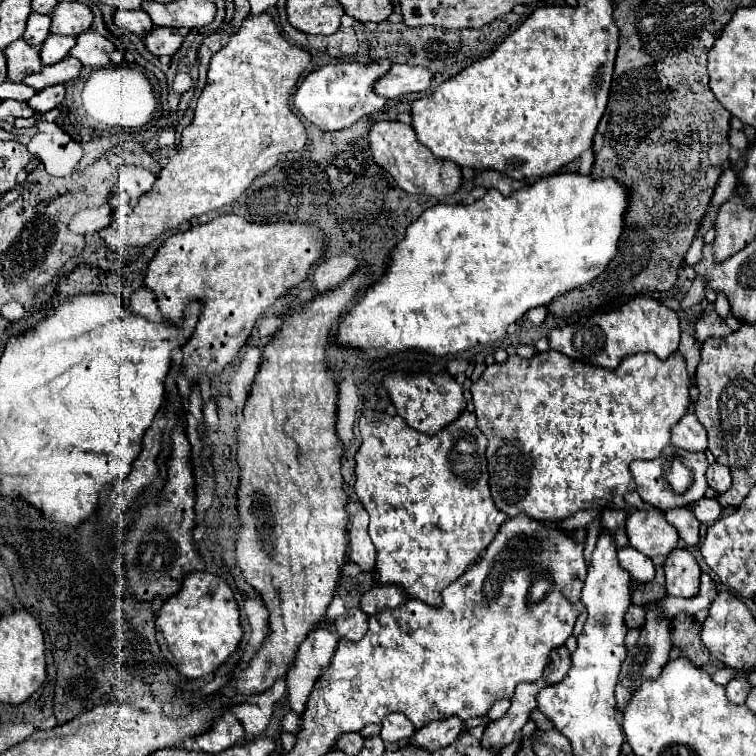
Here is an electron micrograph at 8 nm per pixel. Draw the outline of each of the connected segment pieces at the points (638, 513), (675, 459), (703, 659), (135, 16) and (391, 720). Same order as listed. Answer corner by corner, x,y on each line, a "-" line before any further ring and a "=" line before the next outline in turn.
635,510
627,516
627,538
633,548
649,558
659,554
669,556
679,540
677,530
667,524
663,514
643,510
=
667,446
661,452
661,456
655,460
635,460
631,464
631,474
637,484
639,496
645,502
649,502
661,510
683,508
691,502
701,500
709,490
705,472
707,472
705,452
689,452
689,450
681,450
675,446
=
677,614
671,620
671,642
673,648
681,650
683,658
689,658
695,668
709,664
709,650
701,642
701,626
693,622
689,614
=
117,10
115,24
121,28
127,28
139,38
145,38
153,30
153,22
143,10
=
393,712
387,714
381,722
383,730
381,730
381,738
385,742
399,742
399,740
411,740
415,736
415,726
411,726
411,720
405,714

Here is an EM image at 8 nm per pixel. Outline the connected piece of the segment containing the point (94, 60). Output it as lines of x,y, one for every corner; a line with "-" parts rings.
87,30
83,34
79,34
77,44
69,50
69,54
77,60
83,62
83,66
91,66
91,68
103,68
111,62
111,52
115,50
115,44
111,40
107,40
105,36
101,36
95,30

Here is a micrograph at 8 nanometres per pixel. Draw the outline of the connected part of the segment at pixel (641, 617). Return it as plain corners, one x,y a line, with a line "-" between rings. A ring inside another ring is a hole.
631,604
625,612
625,624
629,628
641,628
645,622
645,606
643,604

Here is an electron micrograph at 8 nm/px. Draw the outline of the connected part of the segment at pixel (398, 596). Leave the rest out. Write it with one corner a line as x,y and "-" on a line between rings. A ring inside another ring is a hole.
377,584
371,590
367,590
361,598
361,610
369,616
377,614
377,610
389,606
397,608
399,604
407,602
407,592
401,586
395,584

